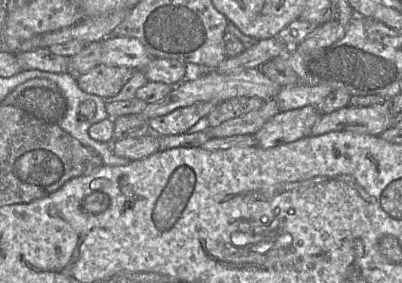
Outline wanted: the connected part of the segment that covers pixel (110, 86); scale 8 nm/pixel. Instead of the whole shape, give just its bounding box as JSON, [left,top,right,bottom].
[76,64,135,98]

